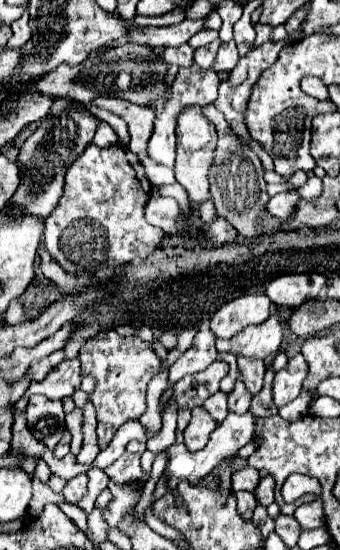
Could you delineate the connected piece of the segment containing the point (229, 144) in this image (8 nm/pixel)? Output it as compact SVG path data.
M211 105L203 107L203 115L215 125L219 141L215 147L215 161L211 165L209 173L209 193L217 211L217 217L225 217L243 237L257 237L263 233L273 233L279 227L279 221L273 219L267 213L267 189L265 189L265 179L263 179L263 165L261 159L251 151L249 145L245 145L231 129L229 123L225 121L225 115Z

